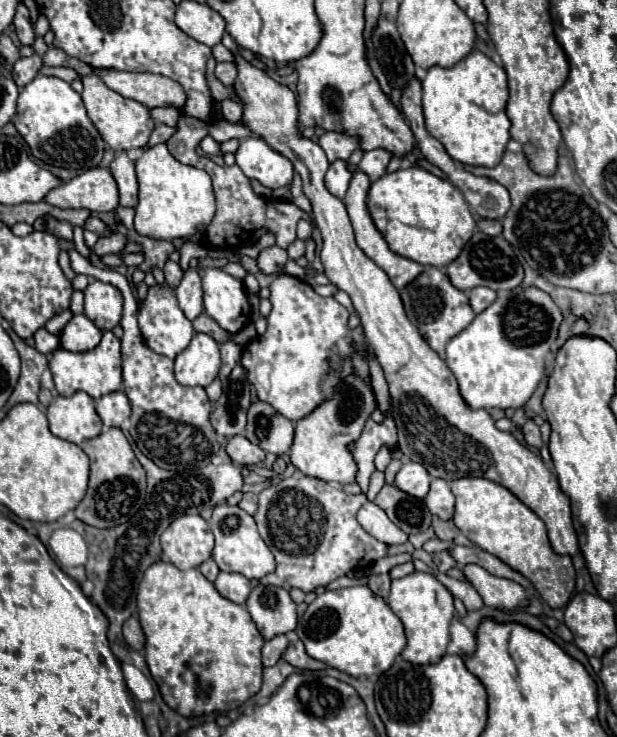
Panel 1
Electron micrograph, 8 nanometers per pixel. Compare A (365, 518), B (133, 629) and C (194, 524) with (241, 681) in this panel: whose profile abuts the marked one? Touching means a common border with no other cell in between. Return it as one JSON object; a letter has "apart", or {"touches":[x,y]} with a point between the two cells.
{"A":"apart","B":{"touches":[142,632]},"C":{"touches":[181,568]}}

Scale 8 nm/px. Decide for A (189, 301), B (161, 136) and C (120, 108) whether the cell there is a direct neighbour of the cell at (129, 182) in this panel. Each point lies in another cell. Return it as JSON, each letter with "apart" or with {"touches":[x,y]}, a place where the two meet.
{"A":"apart","B":"apart","C":{"touches":[122,151]}}

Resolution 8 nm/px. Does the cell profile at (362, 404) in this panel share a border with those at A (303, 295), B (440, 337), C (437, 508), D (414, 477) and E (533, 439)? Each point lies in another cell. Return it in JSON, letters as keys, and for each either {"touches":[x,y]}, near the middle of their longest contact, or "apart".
{"A":{"touches":[326,399]},"B":"apart","C":"apart","D":"apart","E":"apart"}

